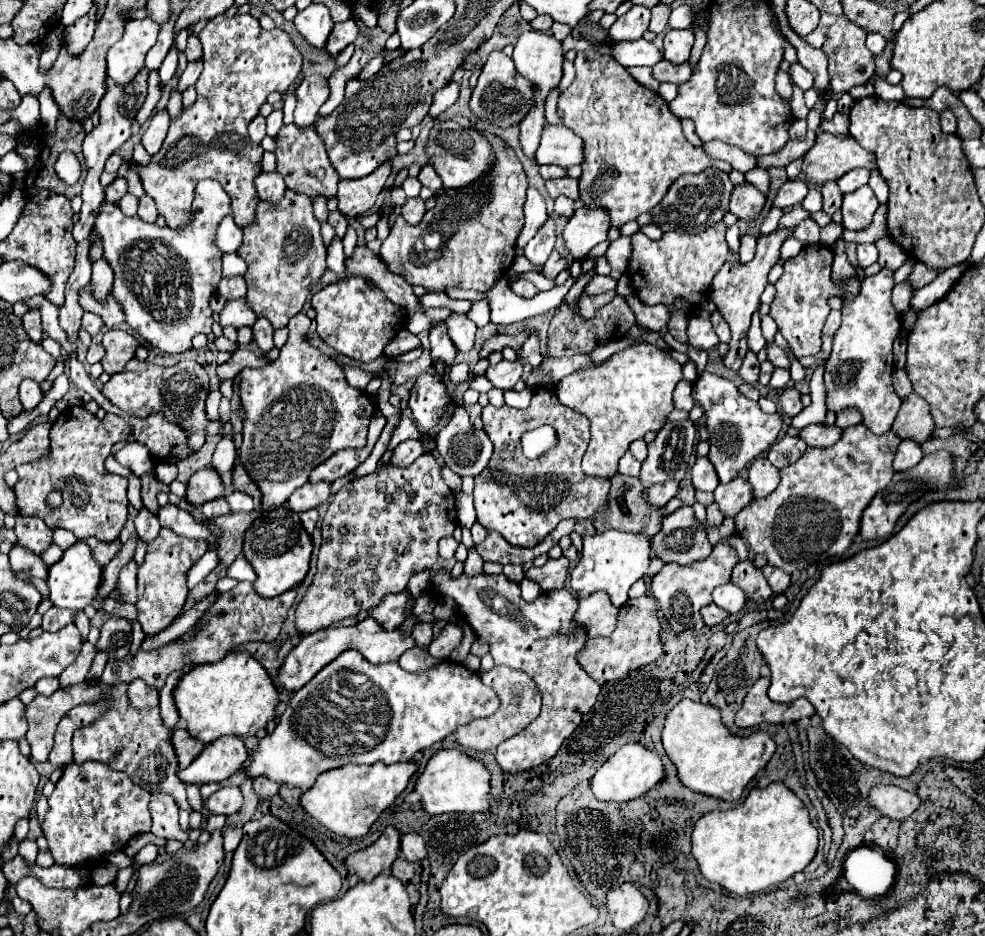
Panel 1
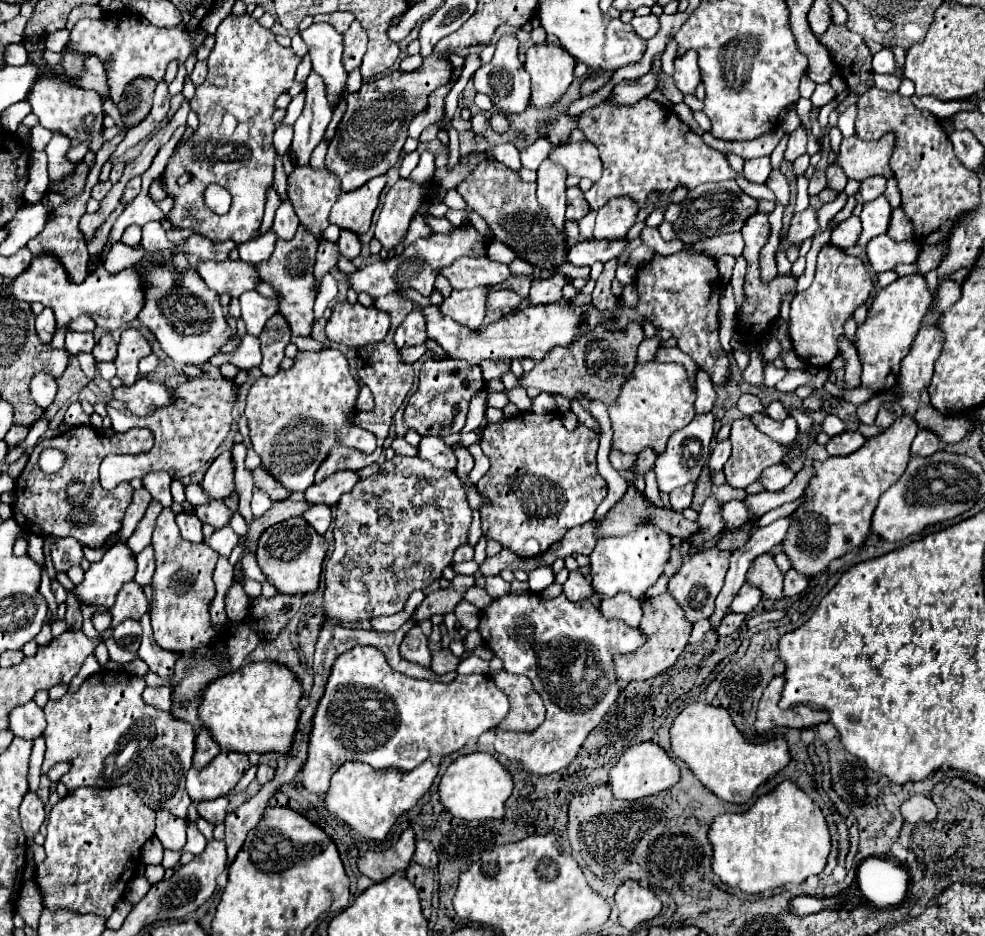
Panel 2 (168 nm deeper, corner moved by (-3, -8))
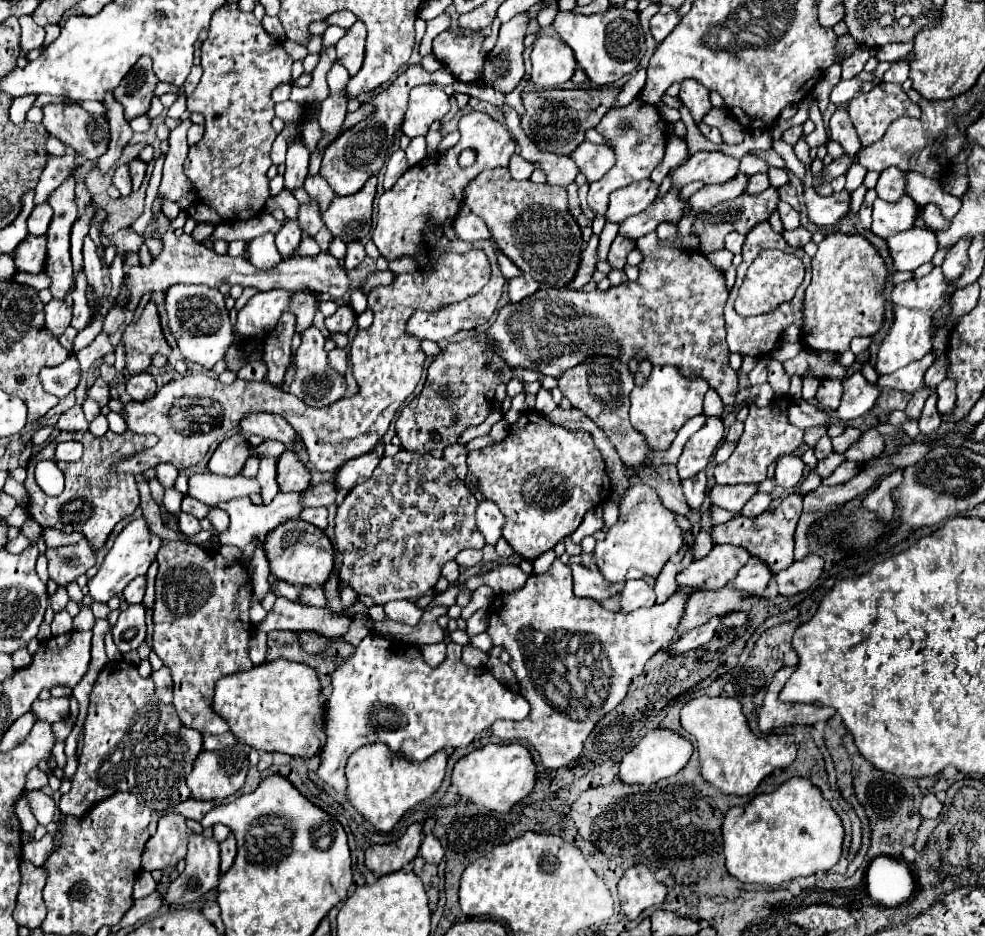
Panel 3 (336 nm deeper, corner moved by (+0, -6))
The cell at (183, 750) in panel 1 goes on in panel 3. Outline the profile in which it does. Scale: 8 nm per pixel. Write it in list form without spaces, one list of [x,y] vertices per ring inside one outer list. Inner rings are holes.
[[[225,732],[225,734],[221,734],[221,736],[216,736],[209,733],[203,734],[203,750],[217,751],[234,745],[235,736],[233,736],[231,732]]]

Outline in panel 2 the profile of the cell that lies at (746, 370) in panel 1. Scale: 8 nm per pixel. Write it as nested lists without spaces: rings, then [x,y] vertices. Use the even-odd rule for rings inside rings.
[[[766,364],[764,366],[764,384],[766,384],[766,388],[776,386],[786,376],[786,372],[788,372],[788,368],[776,368],[774,364]]]

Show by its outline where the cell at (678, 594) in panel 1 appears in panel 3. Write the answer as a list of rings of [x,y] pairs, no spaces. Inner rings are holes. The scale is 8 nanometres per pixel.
[[[717,544],[705,558],[695,560],[685,570],[681,570],[675,580],[679,588],[693,588],[703,592],[721,590],[737,576],[747,560],[747,550],[731,544]]]

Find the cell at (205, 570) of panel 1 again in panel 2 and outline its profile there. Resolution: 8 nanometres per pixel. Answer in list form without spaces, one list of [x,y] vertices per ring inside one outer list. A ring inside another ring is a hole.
[[[228,524],[228,528],[220,528],[216,530],[210,538],[206,538],[206,542],[220,554],[220,556],[230,556],[230,552],[240,544],[240,536],[232,530],[232,526]]]

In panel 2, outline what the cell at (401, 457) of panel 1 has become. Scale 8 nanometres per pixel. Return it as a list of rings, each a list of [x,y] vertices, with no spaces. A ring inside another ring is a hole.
[[[422,438],[418,456],[430,460],[438,468],[450,468],[450,470],[456,468],[456,456],[442,438]]]

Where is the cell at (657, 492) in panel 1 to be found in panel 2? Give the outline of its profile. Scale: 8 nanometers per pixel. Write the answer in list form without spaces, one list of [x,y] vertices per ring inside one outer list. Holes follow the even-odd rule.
[[[696,482],[686,484],[684,488],[678,488],[678,490],[670,492],[670,504],[672,504],[672,510],[682,512],[684,508],[690,508],[692,498],[694,498],[694,488],[696,488]]]

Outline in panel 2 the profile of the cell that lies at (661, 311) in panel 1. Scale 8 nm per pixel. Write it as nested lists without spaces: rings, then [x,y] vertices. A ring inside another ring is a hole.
[[[658,336],[642,340],[642,344],[640,344],[640,348],[638,348],[638,360],[636,360],[636,362],[638,362],[638,364],[646,364],[646,362],[654,360],[656,350],[658,350],[658,344],[660,344],[660,338],[658,338]]]

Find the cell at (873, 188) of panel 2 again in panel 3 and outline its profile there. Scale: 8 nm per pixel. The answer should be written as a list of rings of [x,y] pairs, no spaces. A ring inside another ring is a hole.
[[[891,166],[891,168],[885,168],[885,170],[881,172],[875,190],[877,190],[877,196],[879,196],[881,200],[897,202],[901,196],[905,196],[903,184],[905,184],[903,172],[897,170],[895,166]]]

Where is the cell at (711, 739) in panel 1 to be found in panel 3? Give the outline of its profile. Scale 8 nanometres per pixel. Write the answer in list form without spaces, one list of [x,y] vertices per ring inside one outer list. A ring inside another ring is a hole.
[[[701,696],[689,700],[681,708],[681,726],[697,742],[701,776],[723,794],[753,794],[763,778],[787,768],[797,756],[793,736],[755,736],[745,722],[741,704],[733,698]]]

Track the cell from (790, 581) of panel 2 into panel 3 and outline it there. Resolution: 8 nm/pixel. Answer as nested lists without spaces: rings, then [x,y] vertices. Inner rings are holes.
[[[815,554],[805,556],[801,562],[793,562],[787,569],[775,576],[779,594],[794,596],[809,588],[823,572],[823,560]]]

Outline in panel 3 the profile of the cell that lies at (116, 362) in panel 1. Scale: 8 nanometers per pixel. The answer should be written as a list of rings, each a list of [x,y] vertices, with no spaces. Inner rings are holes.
[[[147,304],[141,316],[125,328],[121,342],[125,346],[129,374],[139,374],[149,368],[153,354],[169,354],[169,346],[161,334],[157,308],[153,304]]]

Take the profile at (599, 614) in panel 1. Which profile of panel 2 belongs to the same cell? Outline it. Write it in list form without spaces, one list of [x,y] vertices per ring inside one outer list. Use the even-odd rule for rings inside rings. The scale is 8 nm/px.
[[[616,594],[612,598],[604,598],[600,610],[606,618],[616,618],[626,622],[628,626],[638,626],[642,618],[642,598],[632,598],[628,594]]]

